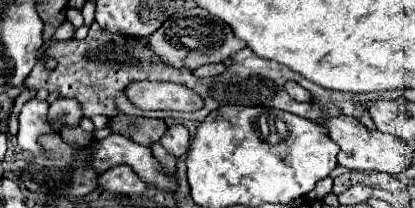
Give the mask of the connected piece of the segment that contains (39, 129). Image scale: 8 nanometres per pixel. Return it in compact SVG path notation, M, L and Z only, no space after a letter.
M33 97L23 105L23 109L17 117L17 121L19 121L17 143L23 151L27 151L31 155L41 155L43 149L37 139L45 133L53 133L51 125L47 123L47 109L49 109L47 101Z

